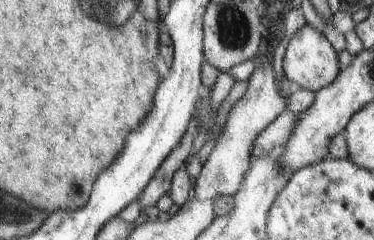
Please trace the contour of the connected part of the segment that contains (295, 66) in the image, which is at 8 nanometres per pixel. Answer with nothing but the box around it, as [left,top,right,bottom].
[283,25,339,93]

